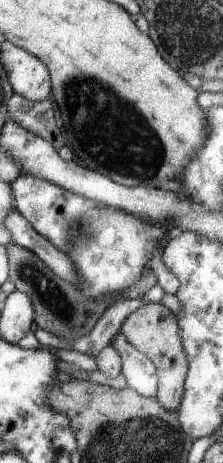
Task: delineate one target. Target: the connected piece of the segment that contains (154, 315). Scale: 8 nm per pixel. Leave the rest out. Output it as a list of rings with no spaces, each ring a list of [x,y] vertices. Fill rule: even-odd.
[[[145,303],[125,318],[119,332],[155,365],[158,374],[158,389],[155,398],[161,407],[178,412],[183,398],[184,382],[188,371],[187,357],[180,337],[176,316],[161,303]]]

